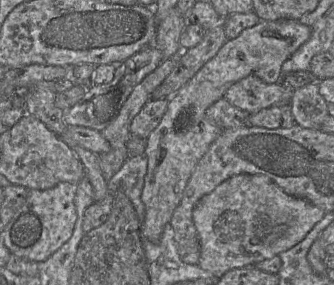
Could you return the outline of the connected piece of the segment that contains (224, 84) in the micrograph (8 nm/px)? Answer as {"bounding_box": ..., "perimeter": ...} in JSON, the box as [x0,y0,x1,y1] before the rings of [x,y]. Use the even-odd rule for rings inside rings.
{"bounding_box":[139,20,311,242],"perimeter":[[[260,20],[255,26],[243,30],[238,37],[228,39],[217,54],[168,99],[168,108],[161,122],[146,138],[148,167],[141,193],[143,216],[139,217],[143,240],[159,242],[163,227],[169,223],[179,205],[196,165],[223,130],[207,118],[206,110],[224,98],[233,83],[250,75],[269,84],[280,83],[284,76],[283,63],[310,36],[311,29],[298,21]]]}

